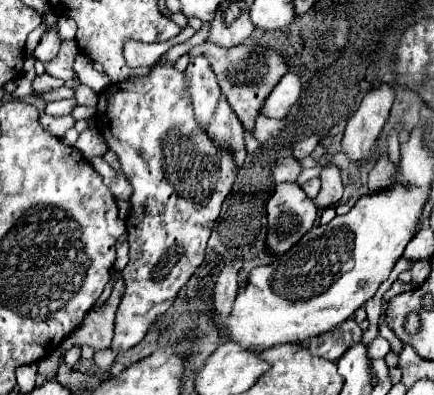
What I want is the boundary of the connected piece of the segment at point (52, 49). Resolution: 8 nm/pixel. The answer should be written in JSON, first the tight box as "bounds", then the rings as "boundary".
{"bounds":[33,27,61,63],"boundary":[[[51,27],[51,29],[47,29],[47,31],[43,33],[43,37],[41,37],[39,45],[35,47],[33,55],[35,55],[35,59],[47,63],[47,61],[55,59],[55,55],[59,53],[59,45],[61,45],[61,39],[59,39],[59,35],[57,35],[57,29]]]}

